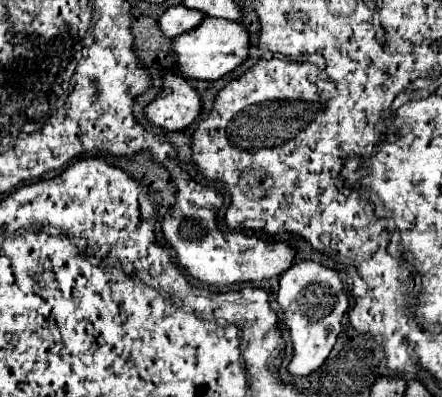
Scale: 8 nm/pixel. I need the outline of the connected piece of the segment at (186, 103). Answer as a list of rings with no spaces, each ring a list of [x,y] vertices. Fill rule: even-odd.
[[[171,71],[163,75],[163,81],[165,89],[145,109],[147,119],[165,131],[179,131],[189,127],[203,109],[197,89],[187,79]]]

